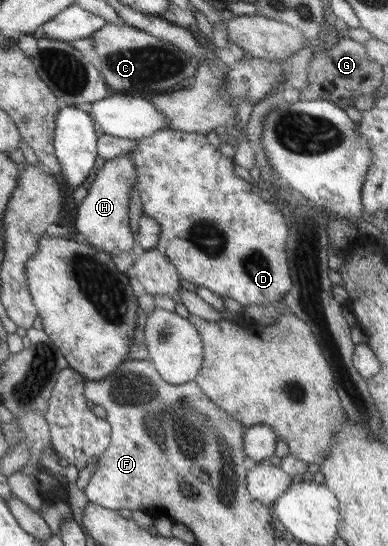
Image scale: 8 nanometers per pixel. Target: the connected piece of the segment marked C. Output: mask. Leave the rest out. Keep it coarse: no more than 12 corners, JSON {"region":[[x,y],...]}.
{"region":[[126,24],[90,39],[104,83],[146,98],[186,89],[196,64]]}

